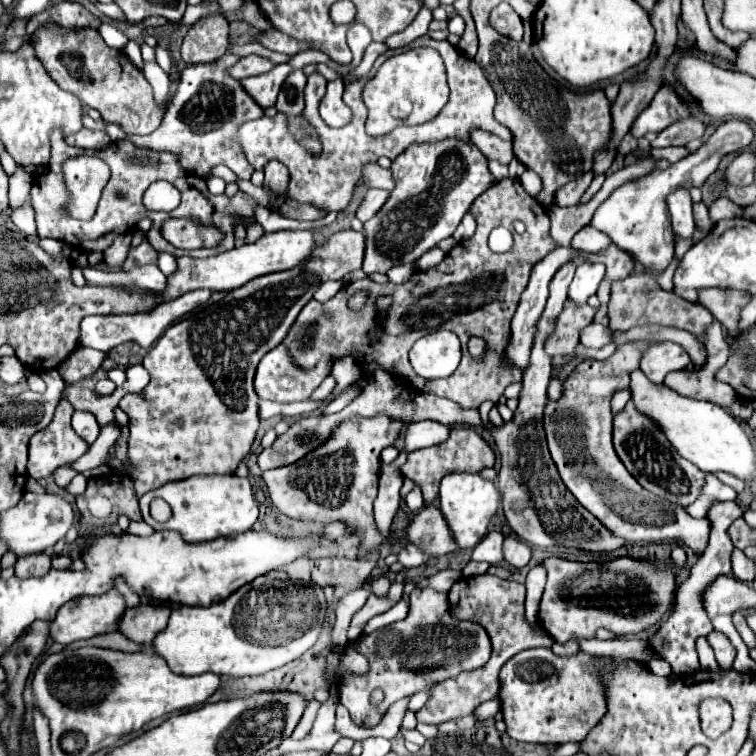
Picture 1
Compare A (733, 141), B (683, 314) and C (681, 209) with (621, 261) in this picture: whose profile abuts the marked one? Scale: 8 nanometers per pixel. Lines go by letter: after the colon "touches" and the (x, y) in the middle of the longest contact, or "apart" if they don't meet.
A: touches (619, 247)
B: touches (622, 279)
C: apart

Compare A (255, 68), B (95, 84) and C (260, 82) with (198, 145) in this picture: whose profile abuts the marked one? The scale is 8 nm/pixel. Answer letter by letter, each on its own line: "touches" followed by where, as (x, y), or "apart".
A: touches (231, 67)
B: touches (150, 132)
C: touches (249, 95)

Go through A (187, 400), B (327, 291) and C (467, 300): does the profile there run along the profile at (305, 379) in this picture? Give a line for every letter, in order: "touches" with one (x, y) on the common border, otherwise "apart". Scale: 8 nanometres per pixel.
A: touches (256, 368)
B: apart
C: touches (298, 363)

